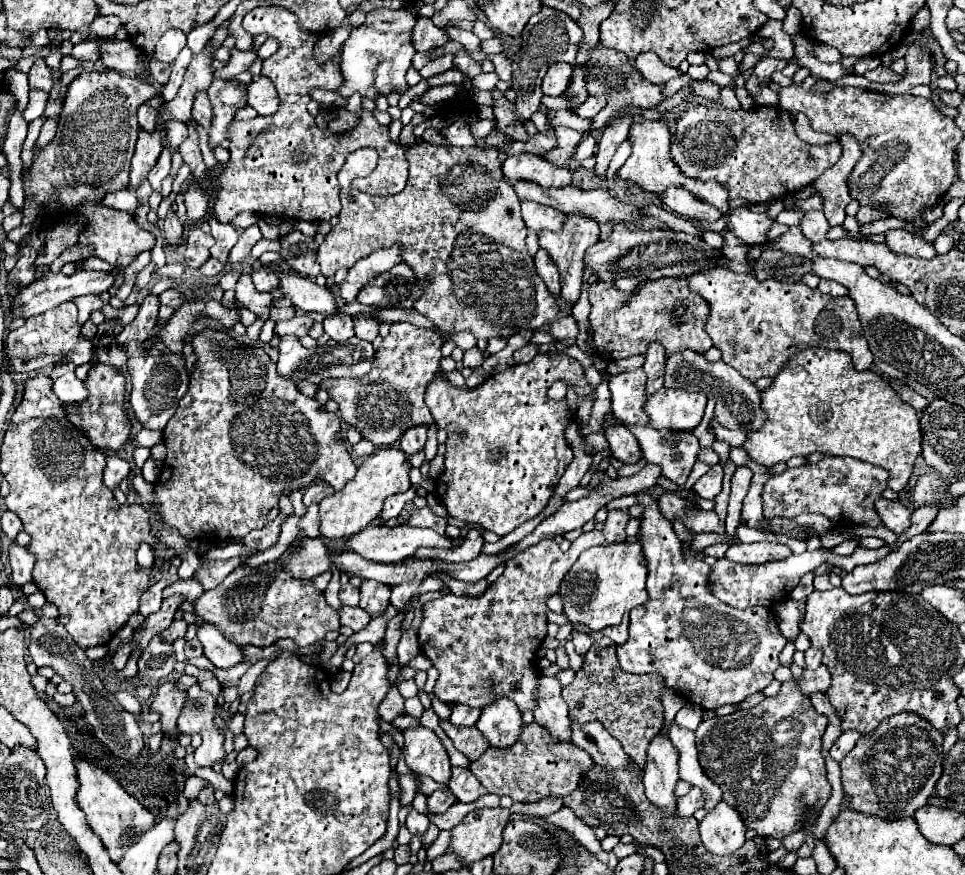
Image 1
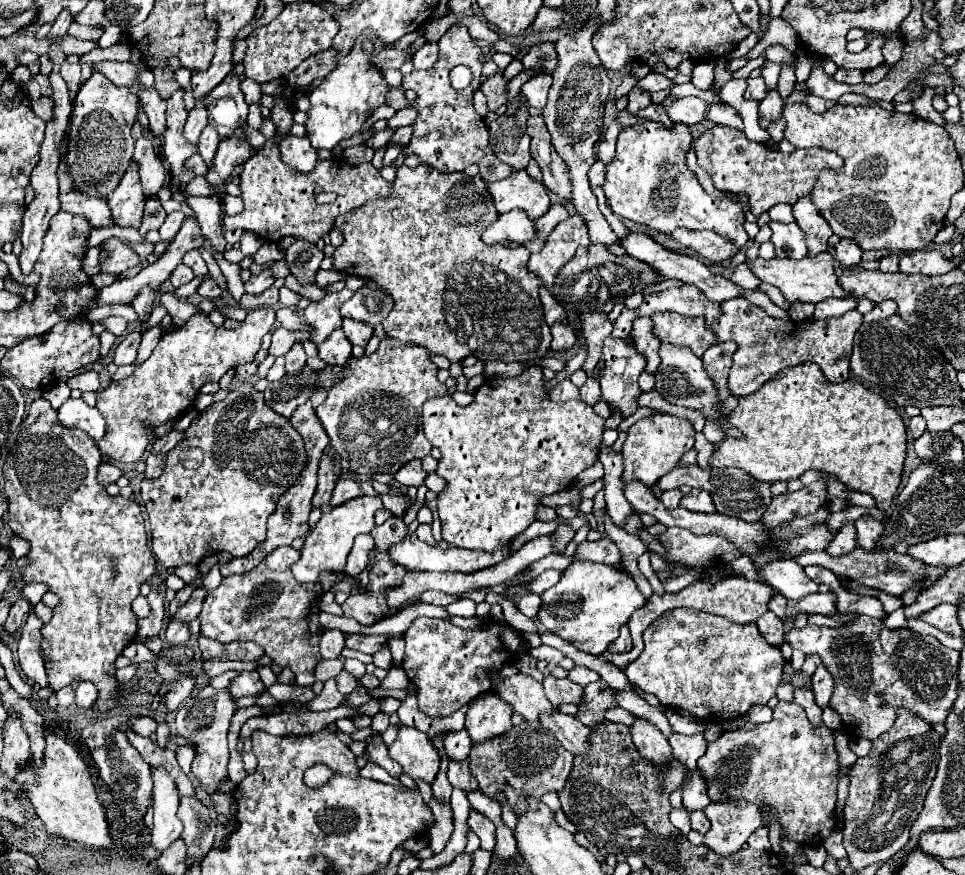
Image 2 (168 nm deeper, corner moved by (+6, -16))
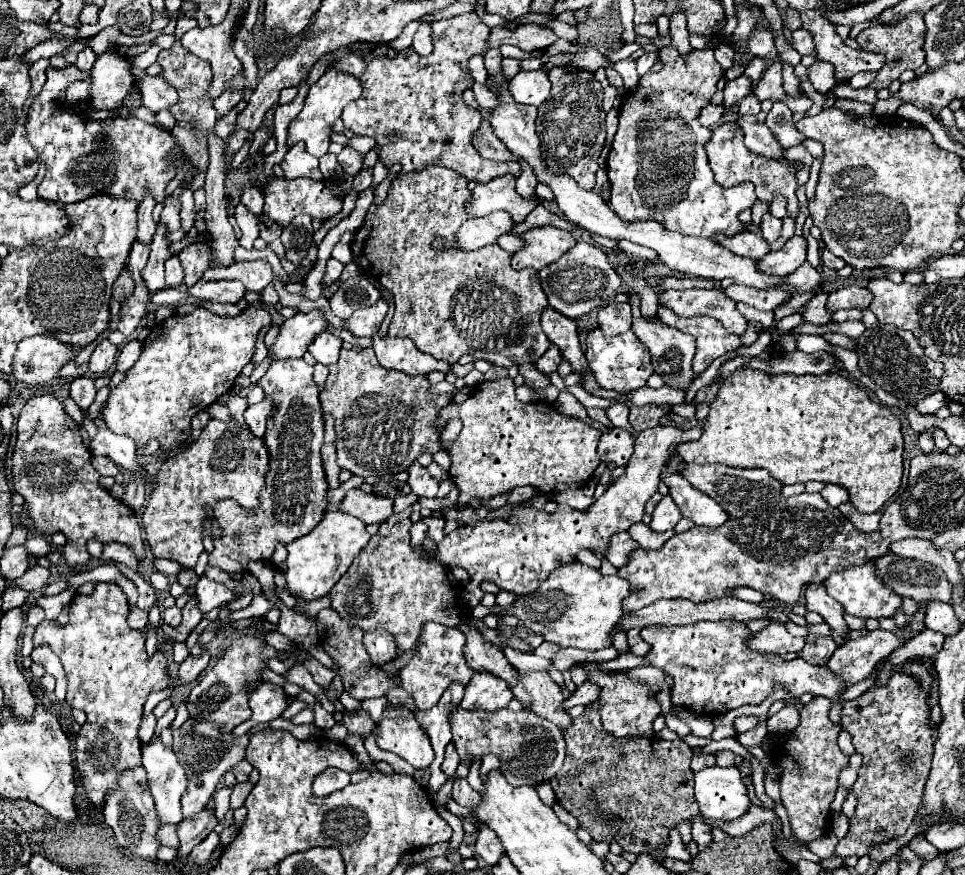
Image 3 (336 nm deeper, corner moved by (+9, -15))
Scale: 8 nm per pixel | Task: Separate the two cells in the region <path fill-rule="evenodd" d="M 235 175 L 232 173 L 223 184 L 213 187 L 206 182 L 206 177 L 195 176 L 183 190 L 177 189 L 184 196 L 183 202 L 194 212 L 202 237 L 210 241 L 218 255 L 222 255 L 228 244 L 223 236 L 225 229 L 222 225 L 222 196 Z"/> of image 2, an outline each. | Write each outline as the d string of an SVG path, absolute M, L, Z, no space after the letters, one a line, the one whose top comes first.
M232 173L227 180L225 180L225 182L223 182L223 184L221 184L220 186L209 186L208 182L206 182L206 177L203 176L195 176L195 178L189 182L189 184L183 188L183 190L181 189L177 189L178 191L180 191L180 193L184 196L184 203L187 203L187 198L189 196L203 196L203 197L210 197L212 195L216 195L216 196L223 196L223 194L225 194L226 192L226 186L229 183L232 183L232 178L235 176L236 174Z
M212 195L210 197L189 196L187 203L189 208L194 212L199 227L201 227L201 235L204 239L208 239L214 251L218 255L222 255L225 246L228 244L225 240L224 227L222 225L223 209L222 197Z

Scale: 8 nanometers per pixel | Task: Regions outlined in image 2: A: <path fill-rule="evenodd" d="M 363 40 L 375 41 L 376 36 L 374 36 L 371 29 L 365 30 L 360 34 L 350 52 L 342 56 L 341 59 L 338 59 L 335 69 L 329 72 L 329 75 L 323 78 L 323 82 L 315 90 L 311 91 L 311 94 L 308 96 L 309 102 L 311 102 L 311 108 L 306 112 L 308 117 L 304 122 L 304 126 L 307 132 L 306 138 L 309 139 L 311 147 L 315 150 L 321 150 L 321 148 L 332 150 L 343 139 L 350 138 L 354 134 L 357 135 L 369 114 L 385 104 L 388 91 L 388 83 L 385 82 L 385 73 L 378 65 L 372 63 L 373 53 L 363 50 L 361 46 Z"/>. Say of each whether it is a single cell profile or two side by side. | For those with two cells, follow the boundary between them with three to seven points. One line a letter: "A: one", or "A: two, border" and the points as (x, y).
A: one

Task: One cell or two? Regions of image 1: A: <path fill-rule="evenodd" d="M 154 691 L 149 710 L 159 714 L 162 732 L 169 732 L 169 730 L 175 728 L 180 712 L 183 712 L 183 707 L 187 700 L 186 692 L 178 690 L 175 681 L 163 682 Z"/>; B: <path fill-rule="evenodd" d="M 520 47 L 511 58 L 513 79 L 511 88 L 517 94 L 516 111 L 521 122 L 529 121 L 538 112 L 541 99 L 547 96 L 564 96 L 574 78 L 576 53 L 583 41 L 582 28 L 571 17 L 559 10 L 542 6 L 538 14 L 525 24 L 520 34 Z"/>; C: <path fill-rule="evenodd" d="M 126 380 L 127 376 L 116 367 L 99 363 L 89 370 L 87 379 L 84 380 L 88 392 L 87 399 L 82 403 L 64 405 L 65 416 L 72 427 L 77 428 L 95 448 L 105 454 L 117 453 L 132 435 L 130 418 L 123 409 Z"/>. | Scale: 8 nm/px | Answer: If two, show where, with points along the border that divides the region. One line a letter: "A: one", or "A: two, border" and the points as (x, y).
A: one
B: two, border (573, 65), (562, 61), (553, 63), (546, 70), (541, 80), (540, 88), (544, 94)
C: one

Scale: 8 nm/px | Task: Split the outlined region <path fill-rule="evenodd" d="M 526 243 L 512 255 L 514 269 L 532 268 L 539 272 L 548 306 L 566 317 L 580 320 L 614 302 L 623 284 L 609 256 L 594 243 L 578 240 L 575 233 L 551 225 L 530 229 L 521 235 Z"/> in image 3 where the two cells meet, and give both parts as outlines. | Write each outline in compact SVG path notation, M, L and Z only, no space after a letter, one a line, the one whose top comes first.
M551 225L530 229L521 236L526 243L512 255L511 265L516 270L532 268L538 272L561 259L578 240L574 232Z
M577 240L561 259L539 271L539 277L548 306L575 320L613 303L615 296L623 289L620 276L614 270L609 256L594 243L582 240Z

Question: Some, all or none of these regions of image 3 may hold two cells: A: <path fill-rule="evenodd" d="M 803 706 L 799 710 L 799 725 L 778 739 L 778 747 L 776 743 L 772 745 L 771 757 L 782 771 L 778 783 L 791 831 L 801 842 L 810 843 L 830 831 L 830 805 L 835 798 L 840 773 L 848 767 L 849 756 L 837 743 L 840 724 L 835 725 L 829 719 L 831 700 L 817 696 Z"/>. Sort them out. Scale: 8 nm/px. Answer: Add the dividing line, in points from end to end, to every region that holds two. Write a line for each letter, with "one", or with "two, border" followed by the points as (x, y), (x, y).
A: one

